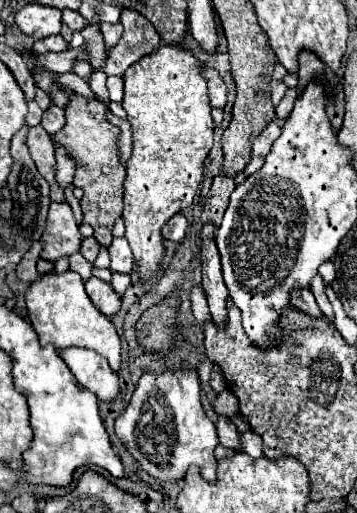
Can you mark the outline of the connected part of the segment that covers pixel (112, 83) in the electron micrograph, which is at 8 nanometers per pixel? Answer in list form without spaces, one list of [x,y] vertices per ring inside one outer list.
[[[111,76],[106,80],[111,102],[122,102],[124,95],[124,80],[120,76]]]

